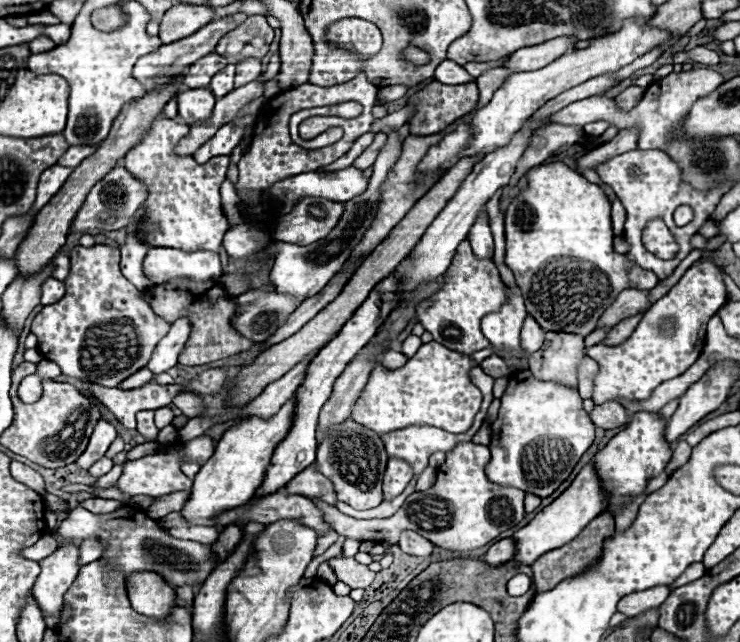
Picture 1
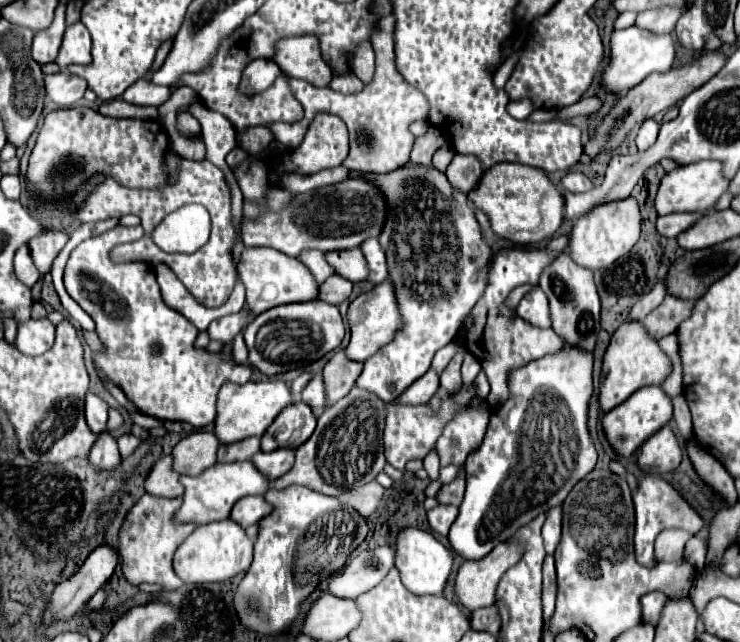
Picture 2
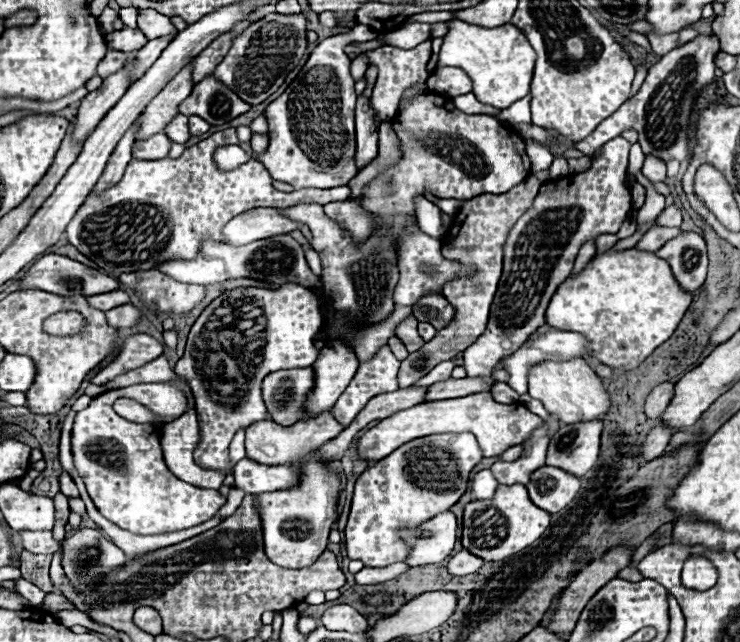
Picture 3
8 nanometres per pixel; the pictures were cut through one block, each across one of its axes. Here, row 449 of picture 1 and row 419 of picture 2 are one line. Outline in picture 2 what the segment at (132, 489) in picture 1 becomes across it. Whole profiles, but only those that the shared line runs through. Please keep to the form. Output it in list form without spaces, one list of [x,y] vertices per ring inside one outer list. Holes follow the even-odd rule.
[[[116,226],[110,232],[104,232],[100,236],[92,236],[84,242],[80,242],[66,264],[64,270],[64,284],[66,292],[86,310],[92,320],[96,322],[96,334],[100,336],[102,344],[106,346],[106,354],[94,354],[94,362],[104,370],[104,374],[116,382],[124,394],[136,404],[136,408],[148,416],[160,418],[160,420],[182,420],[192,424],[194,428],[204,428],[216,418],[216,396],[224,382],[244,384],[250,380],[252,366],[238,366],[234,360],[222,362],[218,354],[208,354],[206,350],[196,350],[196,326],[188,322],[182,314],[168,308],[162,302],[154,268],[146,262],[132,261],[116,264],[110,258],[110,252],[114,246],[134,242],[142,238],[144,230],[142,226]],[[160,344],[160,354],[152,354],[152,346]]]

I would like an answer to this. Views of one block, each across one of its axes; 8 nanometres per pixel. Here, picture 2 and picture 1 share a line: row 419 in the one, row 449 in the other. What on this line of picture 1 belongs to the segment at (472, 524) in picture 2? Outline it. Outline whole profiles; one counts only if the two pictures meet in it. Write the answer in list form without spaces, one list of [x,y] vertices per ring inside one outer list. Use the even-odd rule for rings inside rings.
[[[518,372],[510,376],[500,400],[500,414],[492,424],[492,460],[486,466],[486,474],[496,484],[516,486],[546,498],[570,476],[580,456],[594,442],[594,424],[582,410],[582,398],[576,390],[540,382],[530,372]]]

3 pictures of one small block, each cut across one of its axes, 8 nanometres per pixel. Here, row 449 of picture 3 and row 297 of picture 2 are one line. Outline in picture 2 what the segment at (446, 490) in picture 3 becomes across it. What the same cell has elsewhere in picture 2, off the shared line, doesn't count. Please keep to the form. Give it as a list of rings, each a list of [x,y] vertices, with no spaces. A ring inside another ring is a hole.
[[[402,166],[390,174],[368,174],[368,178],[380,186],[386,194],[386,200],[390,200],[390,214],[378,240],[390,262],[390,278],[398,290],[398,304],[402,306],[406,328],[398,332],[394,342],[382,346],[364,362],[364,370],[358,376],[356,386],[372,392],[384,404],[390,404],[396,402],[416,378],[426,374],[436,350],[452,342],[458,334],[462,318],[478,302],[486,286],[486,278],[482,278],[482,258],[486,258],[486,250],[490,250],[490,246],[482,240],[482,232],[478,230],[478,222],[474,222],[474,210],[470,210],[468,198],[464,194],[454,194],[442,172],[434,168],[422,170],[414,166]]]

